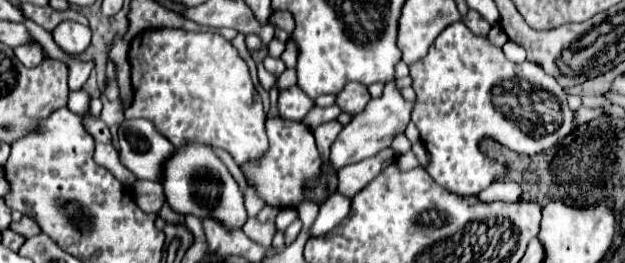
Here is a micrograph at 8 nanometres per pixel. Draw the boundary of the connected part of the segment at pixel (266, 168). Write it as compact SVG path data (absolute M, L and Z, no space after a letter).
M269 117L265 127L269 135L269 151L257 165L245 165L245 173L249 175L251 185L257 189L259 197L267 205L301 202L305 194L304 182L316 179L323 164L313 133L301 121L289 121L281 117Z

